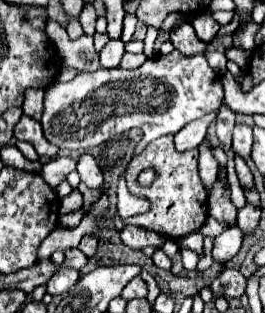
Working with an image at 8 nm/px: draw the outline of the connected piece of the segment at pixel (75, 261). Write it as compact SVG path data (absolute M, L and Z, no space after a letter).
M72 247L70 251L66 251L66 259L64 259L62 267L72 267L72 269L80 271L86 263L88 263L88 257L82 251L78 251L76 247Z

